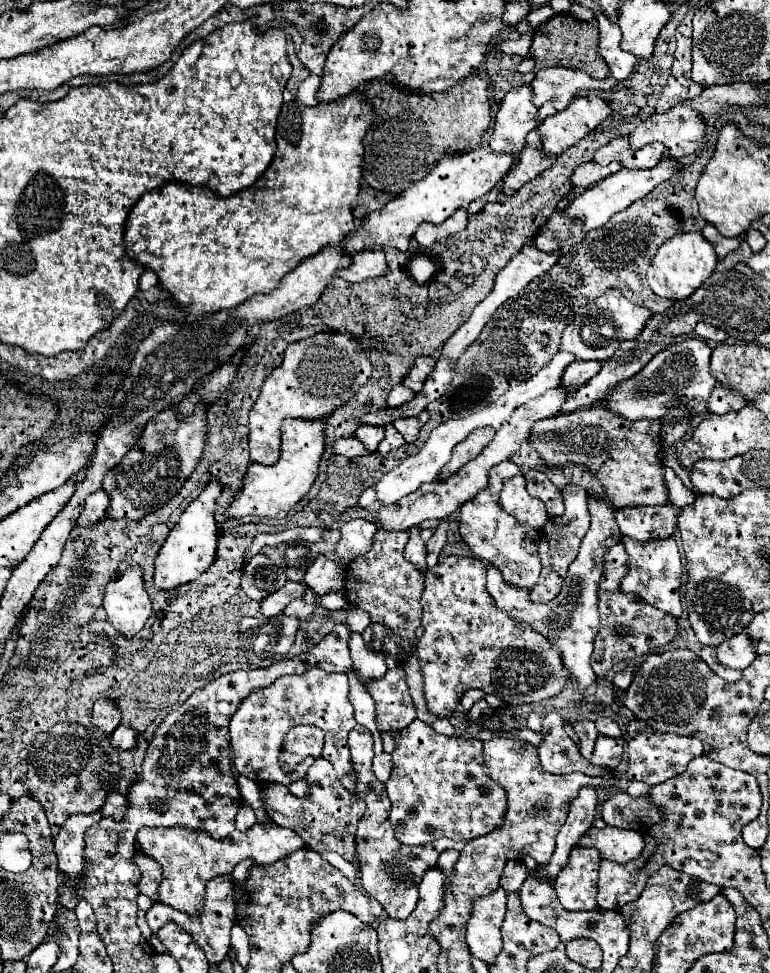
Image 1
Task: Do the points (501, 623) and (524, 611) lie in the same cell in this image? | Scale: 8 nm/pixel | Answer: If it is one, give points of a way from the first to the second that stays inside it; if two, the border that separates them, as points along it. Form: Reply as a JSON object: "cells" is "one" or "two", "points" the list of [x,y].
{"cells":"two","points":[[486,587],[498,609],[506,612],[506,615],[509,615],[518,623],[531,625],[539,634],[542,634],[542,637],[545,637],[550,642]]}

